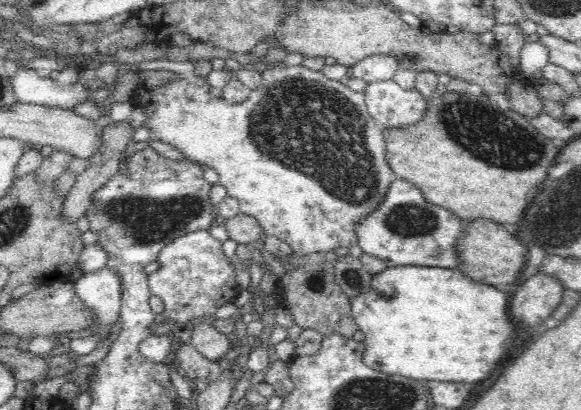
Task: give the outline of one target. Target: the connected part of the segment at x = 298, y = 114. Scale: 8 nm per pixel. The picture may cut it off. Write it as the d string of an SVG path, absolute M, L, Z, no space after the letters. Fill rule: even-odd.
M284 62L270 65L275 65L275 68L262 73L263 82L261 87L251 90L248 98L243 103L230 104L222 97L212 95L208 91L207 78L194 74L183 76L180 80L172 80L168 84L162 84L162 86L154 88L154 90L148 90L142 85L138 85L131 97L131 101L138 107L141 106L147 114L143 124L149 128L151 139L154 138L156 141L162 141L176 147L184 155L184 159L213 168L219 174L219 183L226 188L227 196L238 200L242 213L256 217L256 220L262 225L265 236L274 235L281 241L286 241L292 252L302 256L310 253L326 253L339 246L349 248L356 245L355 226L357 222L367 217L374 209L377 209L377 206L386 198L386 191L390 183L396 179L396 176L392 176L393 172L390 170L390 166L384 160L386 141L382 136L381 127L378 126L368 112L363 93L352 91L339 81L326 79L322 72L315 72L301 65L292 66L291 68L287 67Z

